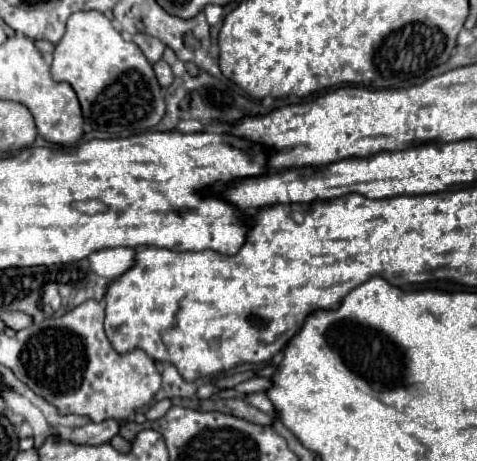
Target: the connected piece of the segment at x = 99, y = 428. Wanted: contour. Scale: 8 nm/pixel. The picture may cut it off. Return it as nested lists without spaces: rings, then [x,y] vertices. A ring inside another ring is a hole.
[[[107,419],[103,423],[87,423],[85,427],[77,427],[71,433],[71,443],[85,443],[85,445],[101,445],[109,443],[119,431],[119,423],[115,419]]]

